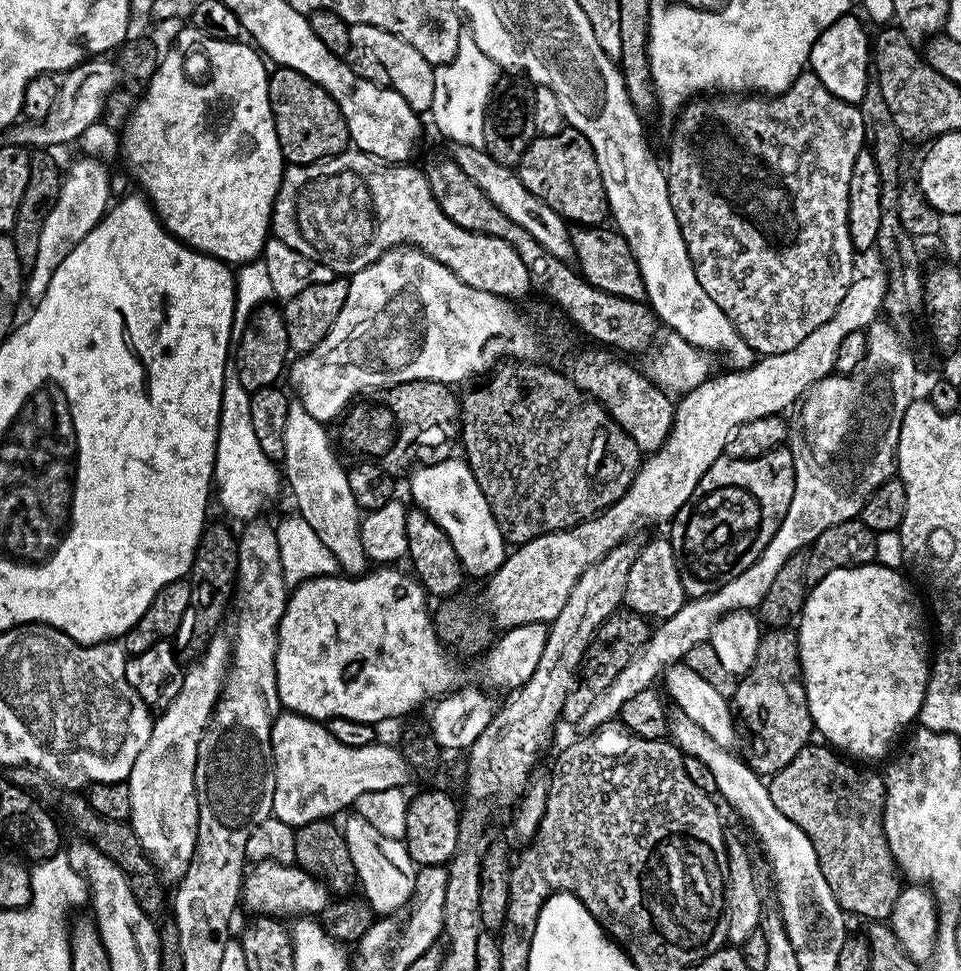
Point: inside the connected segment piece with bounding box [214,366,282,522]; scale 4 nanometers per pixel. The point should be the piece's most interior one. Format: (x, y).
(246, 480)

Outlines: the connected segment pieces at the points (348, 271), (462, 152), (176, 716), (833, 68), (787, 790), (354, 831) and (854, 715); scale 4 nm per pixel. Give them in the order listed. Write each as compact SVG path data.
M345 150L338 156L319 160L316 164L288 164L272 207L271 235L286 242L290 250L298 250L298 254L306 254L306 258L314 258L314 262L330 266L334 274L344 278L370 266L394 247L411 246L442 262L442 266L449 268L473 290L505 298L517 298L524 291L529 291L528 271L526 266L522 266L522 258L518 258L518 250L514 250L514 246L502 238L471 232L446 218L423 171L419 167L411 168L412 166L408 162L386 164L359 150Z
M465 144L455 145L452 150L452 157L453 160L458 162L458 166L461 166L462 170L465 171L466 176L470 178L512 222L517 223L518 226L522 227L522 230L526 230L547 253L565 262L571 261L575 257L571 231L567 221L554 211L552 207L547 206L546 202L542 202L536 195L530 194L530 192L526 190L525 184L520 180L517 171L494 161L494 158L490 158L488 152L485 152L485 150L468 147Z
M216 634L211 637L203 645L204 653L193 662L192 665L187 665L184 681L182 682L182 690L178 690L178 698L174 698L174 702L170 702L170 706L166 706L155 717L152 725L152 733L150 734L150 742L146 742L146 747L143 748L142 754L138 754L138 762L134 762L134 766L130 770L128 779L126 781L128 789L130 790L130 827L132 832L138 838L140 843L140 850L148 857L149 861L154 865L155 871L161 877L164 876L173 882L179 882L184 878L184 872L188 868L188 863L192 861L193 856L196 854L196 827L198 826L198 798L196 797L196 783L194 782L194 766L198 762L198 746L202 734L208 728L208 723L212 721L212 712L216 708L216 703L220 701L221 695L224 691L224 682L228 679L228 666L232 662L232 640L229 637L220 636Z
M856 14L838 18L814 42L808 55L807 67L834 94L834 98L848 104L859 105L860 99L870 85L870 36L864 33L865 21Z
M816 743L798 750L790 763L770 777L770 798L810 838L818 854L818 866L822 866L838 906L845 913L865 916L868 922L887 921L894 902L898 902L902 873L884 833L884 777L879 771L871 772L871 767L857 766L831 747Z
M352 814L345 824L342 824L344 833L344 841L350 850L350 862L354 862L354 868L359 882L362 886L363 897L371 906L373 913L378 916L392 916L399 913L399 908L405 909L412 899L415 892L415 880L418 871L410 858L407 846L404 840L395 840L394 838L386 838L386 834L381 834L375 826L370 826L370 822L366 822L366 818Z
M875 562L834 570L826 574L822 582L809 587L804 608L798 617L800 674L804 677L808 709L815 731L819 735L821 732L833 749L849 757L857 756L852 758L860 762L880 760L885 755L884 760L893 751L892 739L911 720L913 723L919 717L926 694L930 671L928 624L924 621L926 608L916 601L903 575L903 571L884 568Z

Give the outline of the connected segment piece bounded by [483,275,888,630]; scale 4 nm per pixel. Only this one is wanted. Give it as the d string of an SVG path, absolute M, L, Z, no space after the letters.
M857 275L846 290L846 298L838 302L838 310L834 310L834 314L826 318L826 322L822 322L822 326L818 326L814 334L802 338L802 342L798 342L794 350L786 350L782 354L773 356L760 356L750 368L728 370L725 376L713 375L706 382L702 382L702 386L694 386L694 390L683 393L675 401L676 413L666 442L641 463L633 484L613 505L597 513L592 519L574 525L573 528L542 534L541 537L521 544L505 555L503 566L486 580L488 586L483 603L487 607L493 625L497 629L507 630L521 628L527 624L548 624L554 618L558 618L562 606L566 606L566 598L570 598L570 590L574 590L574 586L591 564L598 562L610 550L614 550L614 546L625 543L631 537L628 535L639 524L648 524L651 520L671 521L676 511L692 497L698 482L702 482L702 474L706 474L706 470L710 470L710 466L714 466L714 462L725 455L724 447L730 434L734 434L734 430L738 430L742 422L754 422L754 418L787 413L808 391L811 384L833 375L838 358L838 346L842 346L842 338L846 338L846 334L864 332L878 319L884 306L887 284L888 281L883 275Z

